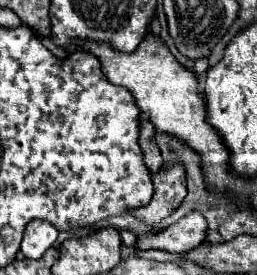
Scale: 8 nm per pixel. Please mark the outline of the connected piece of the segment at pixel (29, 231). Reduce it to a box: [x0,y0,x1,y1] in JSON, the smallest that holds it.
[22,219,58,259]

